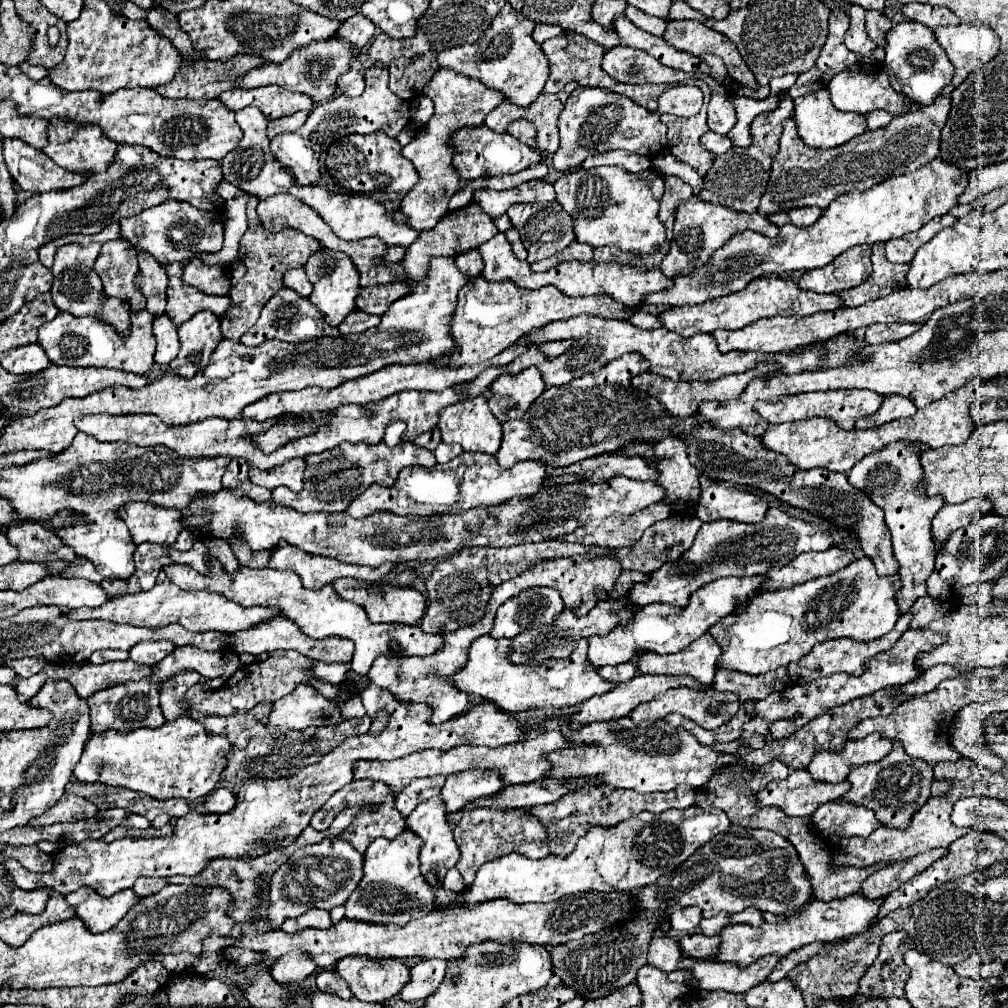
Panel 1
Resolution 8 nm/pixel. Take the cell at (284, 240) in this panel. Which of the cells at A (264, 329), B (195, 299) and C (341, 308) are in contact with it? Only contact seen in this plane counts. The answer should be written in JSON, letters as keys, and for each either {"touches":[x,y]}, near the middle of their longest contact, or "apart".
{"A":{"touches":[260,313]},"B":{"touches":[228,306]},"C":{"touches":[311,255]}}

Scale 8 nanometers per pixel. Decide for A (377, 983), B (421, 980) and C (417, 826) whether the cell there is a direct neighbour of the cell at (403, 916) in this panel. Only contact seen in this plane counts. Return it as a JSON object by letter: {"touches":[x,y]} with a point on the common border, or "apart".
{"A":"apart","B":"apart","C":{"touches":[419,857]}}

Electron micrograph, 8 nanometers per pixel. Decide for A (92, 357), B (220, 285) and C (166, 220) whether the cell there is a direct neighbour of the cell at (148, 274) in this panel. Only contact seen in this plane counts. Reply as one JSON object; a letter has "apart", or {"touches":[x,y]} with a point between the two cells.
{"A":{"touches":[149,312]},"B":"apart","C":{"touches":[152,258]}}

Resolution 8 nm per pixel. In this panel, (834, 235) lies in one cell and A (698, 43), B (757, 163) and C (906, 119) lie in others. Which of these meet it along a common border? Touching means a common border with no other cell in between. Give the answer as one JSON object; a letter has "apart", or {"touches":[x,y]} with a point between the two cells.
{"A":"apart","B":"apart","C":{"touches":[879,182]}}

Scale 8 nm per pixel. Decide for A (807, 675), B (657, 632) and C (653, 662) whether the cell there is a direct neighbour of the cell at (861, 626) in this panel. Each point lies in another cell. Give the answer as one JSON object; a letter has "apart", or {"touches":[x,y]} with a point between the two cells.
{"A":{"touches":[845,638]},"B":{"touches":[720,619]},"C":{"touches":[718,644]}}

